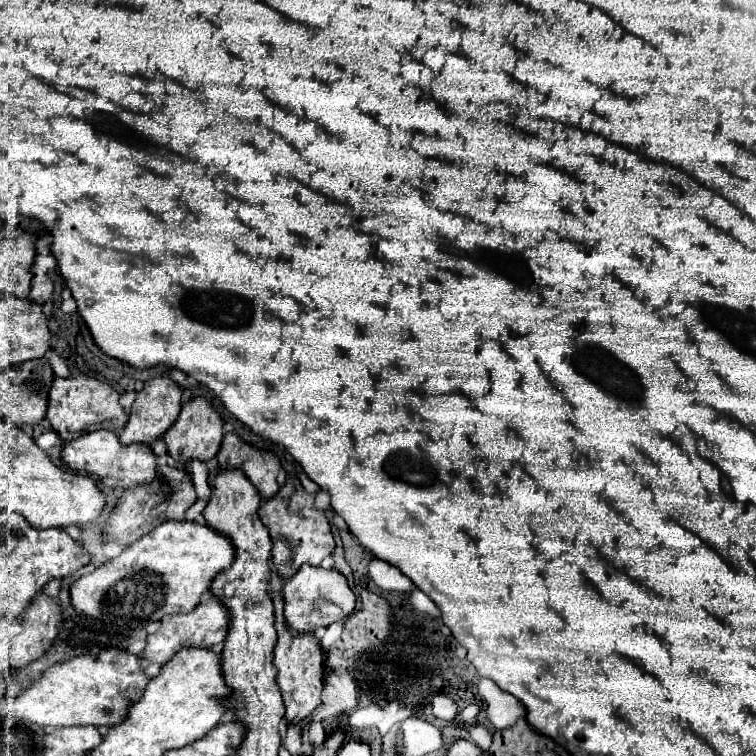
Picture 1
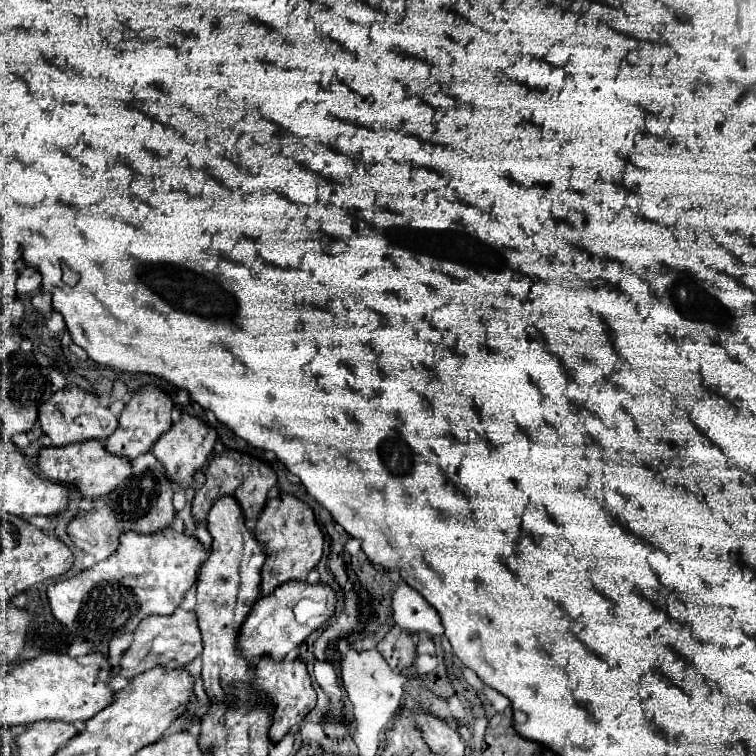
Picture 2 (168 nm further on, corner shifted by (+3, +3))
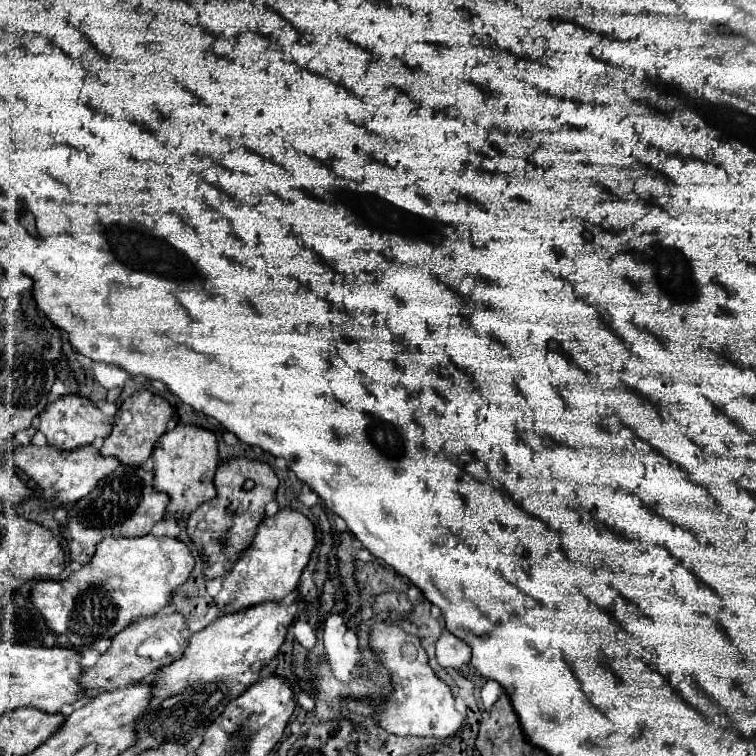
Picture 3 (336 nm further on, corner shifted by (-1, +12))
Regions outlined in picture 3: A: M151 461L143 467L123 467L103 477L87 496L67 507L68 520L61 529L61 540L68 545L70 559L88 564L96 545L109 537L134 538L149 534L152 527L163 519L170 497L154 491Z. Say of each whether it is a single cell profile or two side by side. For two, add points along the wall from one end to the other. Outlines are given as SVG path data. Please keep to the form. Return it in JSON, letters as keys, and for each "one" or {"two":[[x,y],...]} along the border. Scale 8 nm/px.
{"A":"one"}

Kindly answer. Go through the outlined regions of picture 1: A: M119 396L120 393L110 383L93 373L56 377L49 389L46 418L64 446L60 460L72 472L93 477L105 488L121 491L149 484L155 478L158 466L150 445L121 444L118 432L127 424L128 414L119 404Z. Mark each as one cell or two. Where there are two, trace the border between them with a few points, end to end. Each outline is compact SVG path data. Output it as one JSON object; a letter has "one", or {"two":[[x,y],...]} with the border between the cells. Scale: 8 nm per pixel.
{"A":{"two":[[117,432],[103,428],[96,429],[83,433],[63,444]]}}

